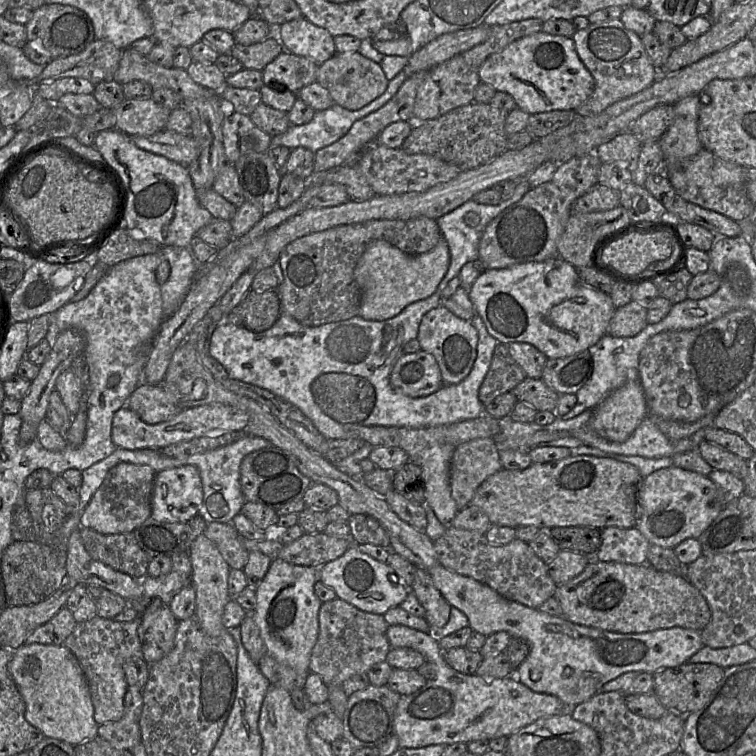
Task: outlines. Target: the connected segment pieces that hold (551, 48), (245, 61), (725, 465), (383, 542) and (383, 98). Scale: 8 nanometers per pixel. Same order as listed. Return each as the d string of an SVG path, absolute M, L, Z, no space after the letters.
M543 31L510 43L502 51L489 56L477 71L480 82L511 95L517 107L529 115L554 110L576 110L590 98L594 90L594 79L579 58L572 37L550 35Z
M273 34L261 42L251 45L236 43L231 49L230 55L238 59L245 69L262 71L283 51L287 50L284 49L278 37Z
M702 441L699 445L699 452L713 469L730 472L739 479L744 479L748 474L747 460L727 451L721 446Z
M352 514L348 520L350 533L358 544L373 544L390 549L390 539L377 519L367 514Z
M403 69L389 81L387 89L382 95L359 110L348 110L335 103L326 110L316 111L313 119L309 123L303 125L290 125L285 133L272 136L271 148L276 146L286 146L289 149L304 147L315 153L317 150L333 144L349 131L355 121L384 106L398 92L406 79L407 72Z

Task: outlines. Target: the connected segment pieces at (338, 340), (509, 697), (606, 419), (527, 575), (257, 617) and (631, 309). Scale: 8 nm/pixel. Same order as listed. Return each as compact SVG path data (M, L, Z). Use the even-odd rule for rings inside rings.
M521 178L517 181L513 195L498 205L484 205L470 199L453 211L439 217L436 221L442 237L449 247L449 268L432 295L409 304L396 316L384 321L375 321L364 319L358 315L347 320L319 326L305 326L283 308L279 320L270 329L263 332L250 331L243 326L227 322L218 324L210 337L210 355L223 365L232 379L267 389L294 404L327 439L351 438L353 434L343 424L421 428L479 417L485 412L485 406L478 397L479 388L489 370L494 349L499 342L488 333L483 320L476 315L475 310L464 309L452 298L441 297L441 292L453 277L459 276L464 264L478 259L479 242L486 226L506 208L518 202L530 189L527 179ZM470 211L477 213L480 217L479 224L475 227L468 226L464 221L465 215ZM439 305L446 307L459 318L470 321L476 328L478 343L475 362L468 376L457 384L443 384L428 396L406 396L392 387L390 373L396 361L405 353L404 345L408 341L416 339L422 317Z
M390 625L387 637L391 648L419 651L436 669L436 677L428 680L424 687L411 695L401 695L393 725L393 734L397 736L400 748L421 748L434 744L450 745L509 737L541 717L559 715L569 709L558 697L534 692L515 675L484 678L455 670L447 663L433 631L426 633L404 625Z
M640 375L611 392L594 409L590 428L612 442L625 442L648 416Z
M447 525L444 534L435 540L433 544L439 563L445 568L486 584L508 600L518 602L530 608L538 608L547 599L555 595L558 585L549 576L547 564L534 553L529 543L518 538L506 545L495 546L488 542L485 534Z
M273 558L266 576L255 589L256 608L248 613L260 630L268 654L295 671L296 687L290 692L290 696L298 710L307 710L312 705L305 693L305 682L310 674L311 654L319 635L319 610L322 601L314 590L319 576L319 568Z
M631 300L628 304L615 309L607 333L614 337L633 337L647 324L646 306Z

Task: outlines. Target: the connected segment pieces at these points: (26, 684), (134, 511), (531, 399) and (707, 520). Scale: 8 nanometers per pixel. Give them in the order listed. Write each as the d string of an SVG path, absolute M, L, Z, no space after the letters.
M24 643L12 652L8 672L25 702L25 719L39 729L44 737L76 746L98 735L99 725L94 720L94 708L85 674L76 657L64 645Z
M121 462L112 467L80 517L80 527L101 534L133 532L151 517L151 496L156 473L148 465Z
M526 377L512 391L518 401L523 401L537 411L555 411L560 394L550 389L541 379Z
M674 465L643 477L637 494L638 516L635 527L651 545L671 549L685 539L698 539L725 506L721 492L708 476Z

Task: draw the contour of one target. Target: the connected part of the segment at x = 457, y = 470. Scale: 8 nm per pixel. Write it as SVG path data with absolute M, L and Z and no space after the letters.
M478 438L457 446L450 465L450 486L458 509L469 505L478 487L500 469L500 451L494 438Z

